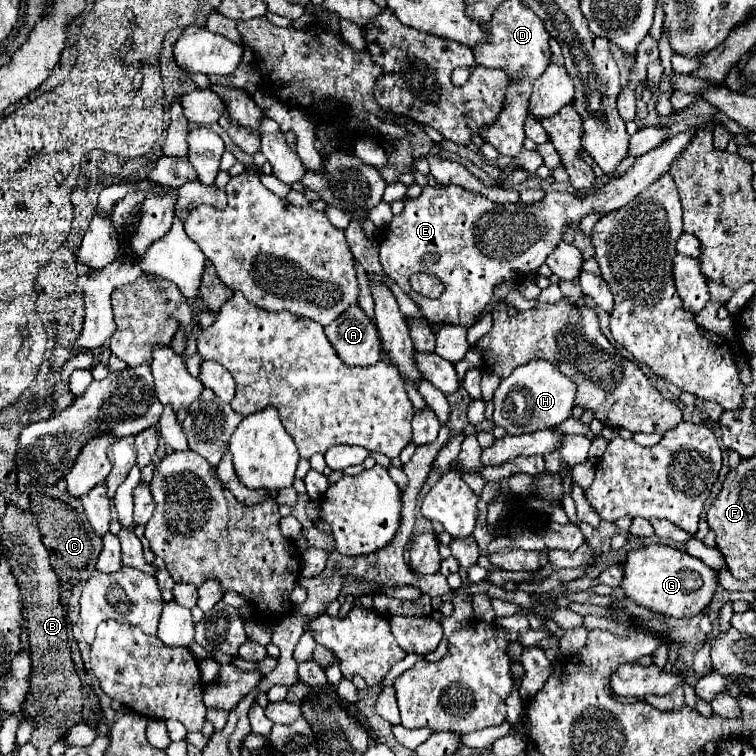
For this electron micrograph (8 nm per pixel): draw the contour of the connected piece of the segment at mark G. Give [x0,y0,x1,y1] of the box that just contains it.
[623,544,717,618]

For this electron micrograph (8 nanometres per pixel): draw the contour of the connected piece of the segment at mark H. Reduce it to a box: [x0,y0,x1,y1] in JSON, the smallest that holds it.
[493,360,575,436]

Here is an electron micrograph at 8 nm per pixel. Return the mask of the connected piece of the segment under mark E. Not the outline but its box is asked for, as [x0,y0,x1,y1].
[379,128,693,328]

